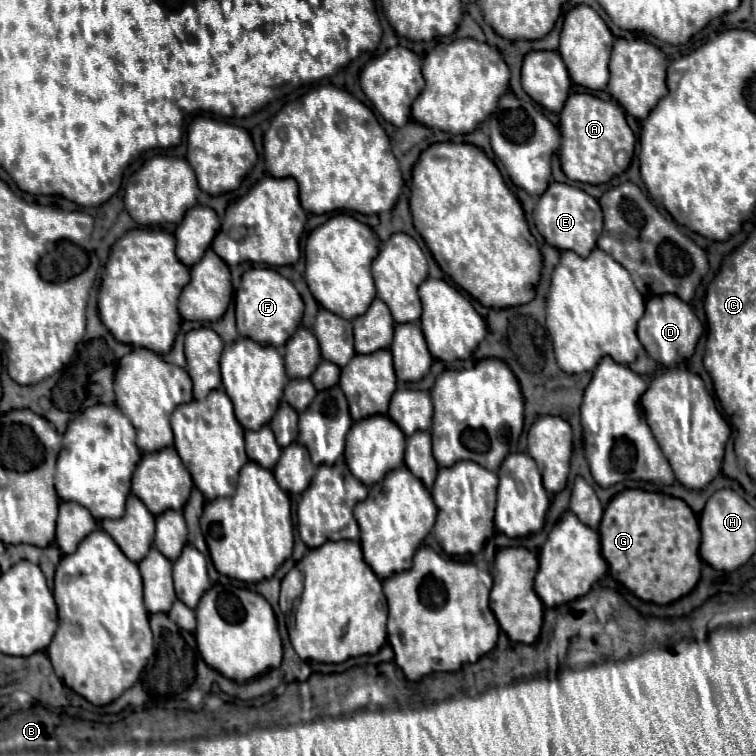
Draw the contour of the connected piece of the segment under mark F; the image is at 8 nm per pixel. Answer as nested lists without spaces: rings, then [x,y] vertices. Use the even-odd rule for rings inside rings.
[[[252,268],[242,274],[240,290],[236,292],[236,326],[240,336],[250,336],[260,344],[282,346],[294,334],[302,320],[302,298],[290,280],[272,268]]]

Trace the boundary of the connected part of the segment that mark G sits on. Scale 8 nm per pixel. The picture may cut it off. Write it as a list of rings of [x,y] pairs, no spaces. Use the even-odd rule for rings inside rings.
[[[624,490],[606,506],[598,532],[602,538],[602,556],[610,566],[612,578],[628,586],[638,598],[670,604],[696,586],[702,568],[698,554],[700,528],[696,514],[684,500],[660,492]],[[644,564],[656,568],[650,572],[632,572],[642,570]]]

